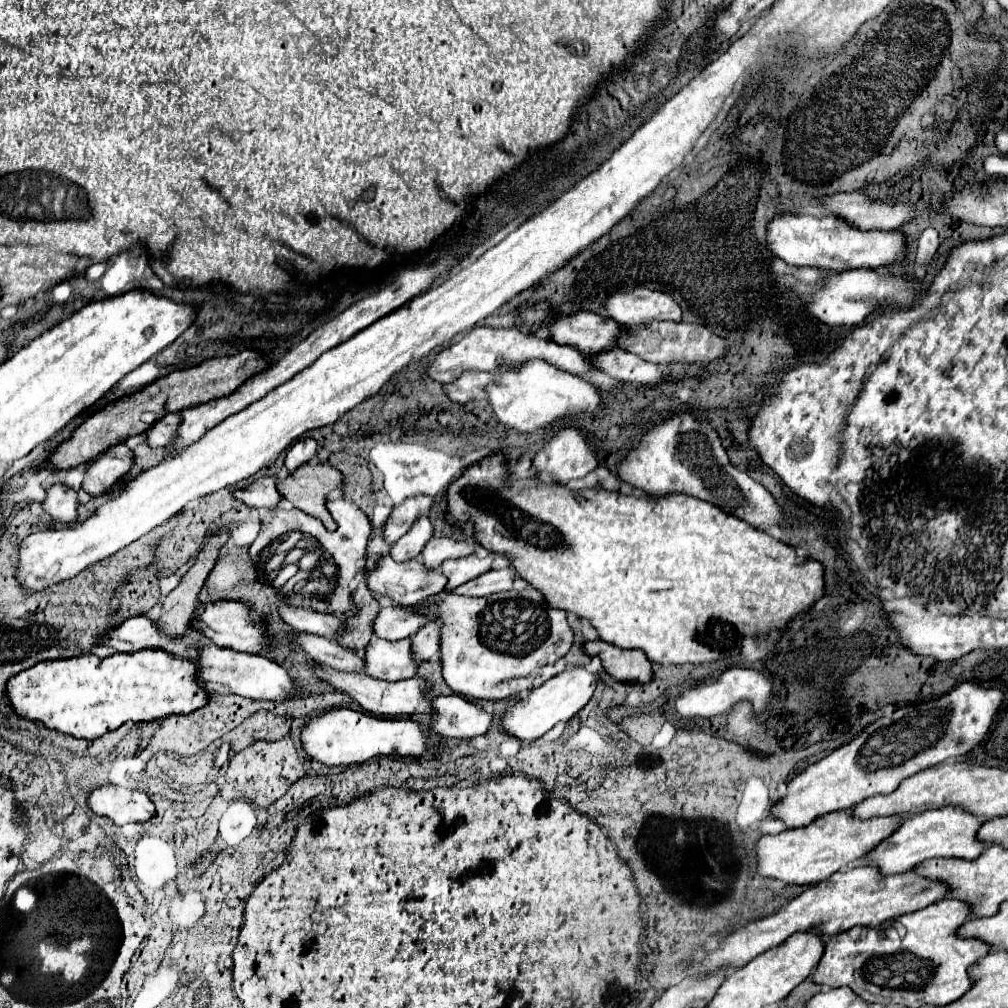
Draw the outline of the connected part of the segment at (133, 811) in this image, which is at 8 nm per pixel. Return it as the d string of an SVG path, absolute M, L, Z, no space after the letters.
M116 785L92 789L86 803L92 813L110 817L116 825L146 821L154 817L154 803L146 793Z

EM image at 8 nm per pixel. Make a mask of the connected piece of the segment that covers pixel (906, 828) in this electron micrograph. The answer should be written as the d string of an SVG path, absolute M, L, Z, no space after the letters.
M946 807L936 811L926 811L914 817L908 817L900 823L900 827L880 841L868 855L866 865L878 867L882 875L894 875L894 873L906 873L914 865L926 861L926 859L974 859L984 851L984 843L976 839L976 833L980 829L982 821L976 815L966 815L960 807Z

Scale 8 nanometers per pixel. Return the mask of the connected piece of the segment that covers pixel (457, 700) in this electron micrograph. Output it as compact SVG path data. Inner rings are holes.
M460 695L434 697L430 699L430 707L434 707L430 729L440 737L478 737L488 731L492 721L490 713Z

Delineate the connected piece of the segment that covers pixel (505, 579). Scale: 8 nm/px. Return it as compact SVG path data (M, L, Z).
M498 569L498 571L482 573L480 577L472 579L470 583L456 587L456 591L452 591L452 593L466 595L466 597L486 597L486 595L510 589L512 581L514 581L514 569Z

